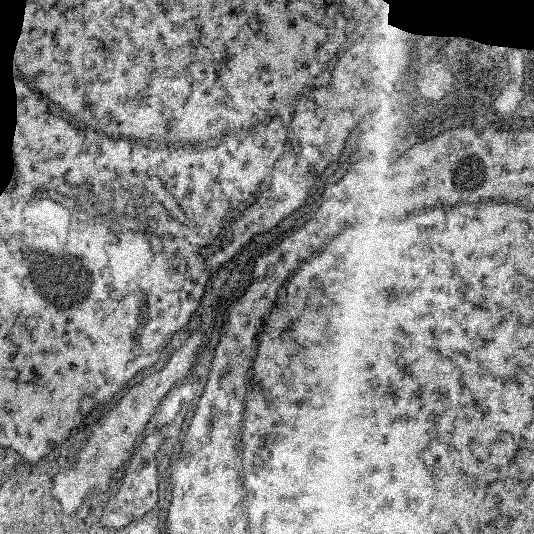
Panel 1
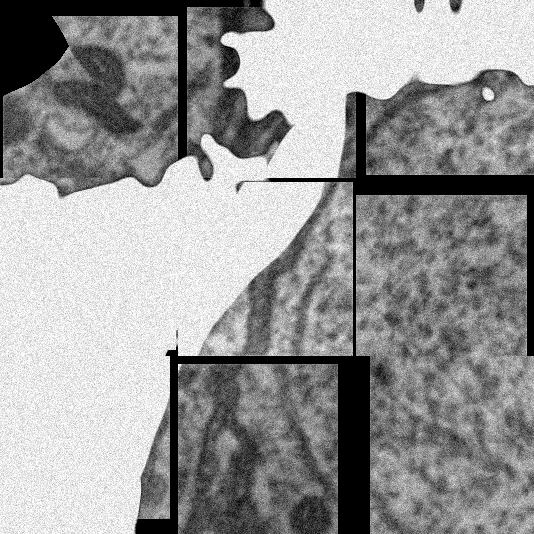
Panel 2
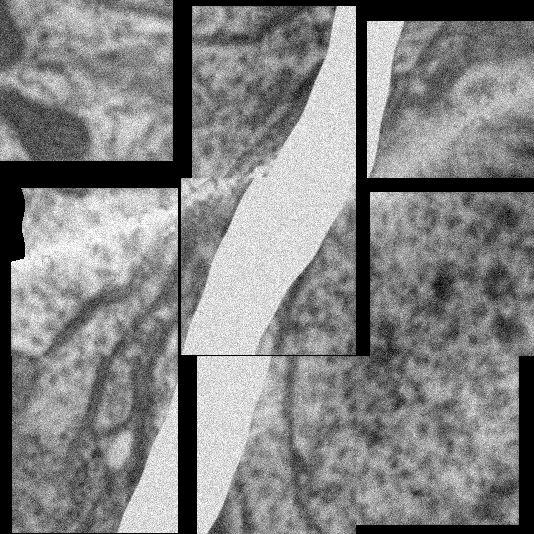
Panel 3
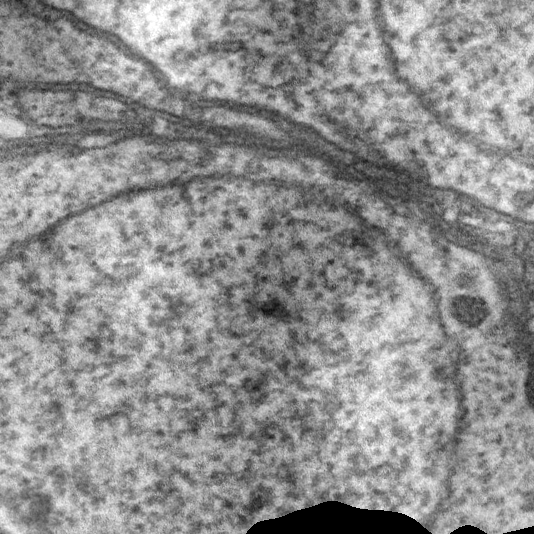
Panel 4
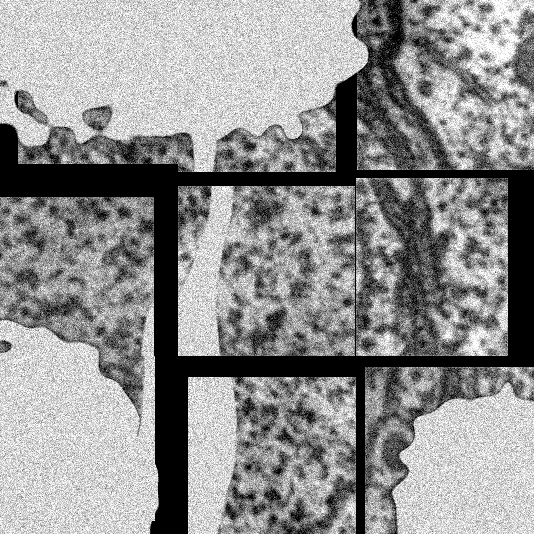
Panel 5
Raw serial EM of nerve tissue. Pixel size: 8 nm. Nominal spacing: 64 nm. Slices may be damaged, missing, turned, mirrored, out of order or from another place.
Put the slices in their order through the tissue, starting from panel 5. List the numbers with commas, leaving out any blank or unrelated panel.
5, 4, 3, 2, 1

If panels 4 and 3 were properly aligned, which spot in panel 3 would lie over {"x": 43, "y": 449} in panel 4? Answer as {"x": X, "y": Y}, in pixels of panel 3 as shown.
{"x": 455, "y": 519}

